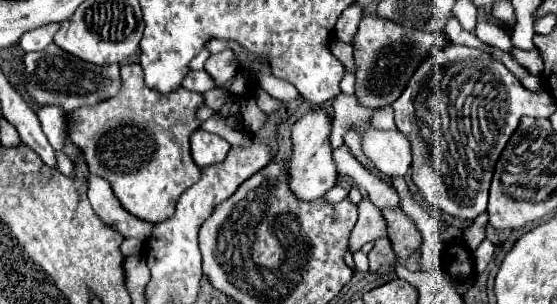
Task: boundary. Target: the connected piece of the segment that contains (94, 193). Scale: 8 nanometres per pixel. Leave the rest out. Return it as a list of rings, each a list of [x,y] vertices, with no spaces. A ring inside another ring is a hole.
[[[90,175],[88,183],[90,183],[90,189],[88,189],[90,205],[106,225],[114,227],[122,237],[136,237],[140,241],[146,241],[150,237],[154,225],[140,221],[134,215],[130,215],[126,209],[122,209],[108,181],[104,181],[102,177]]]

